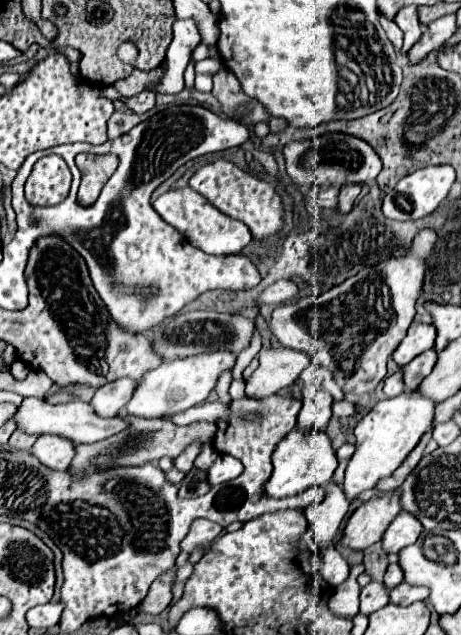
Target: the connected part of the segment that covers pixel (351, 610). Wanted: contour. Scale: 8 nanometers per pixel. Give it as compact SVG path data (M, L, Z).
M363 564L353 566L349 578L335 588L335 594L329 600L329 610L343 618L353 618L359 612L359 584L357 576L363 572Z

